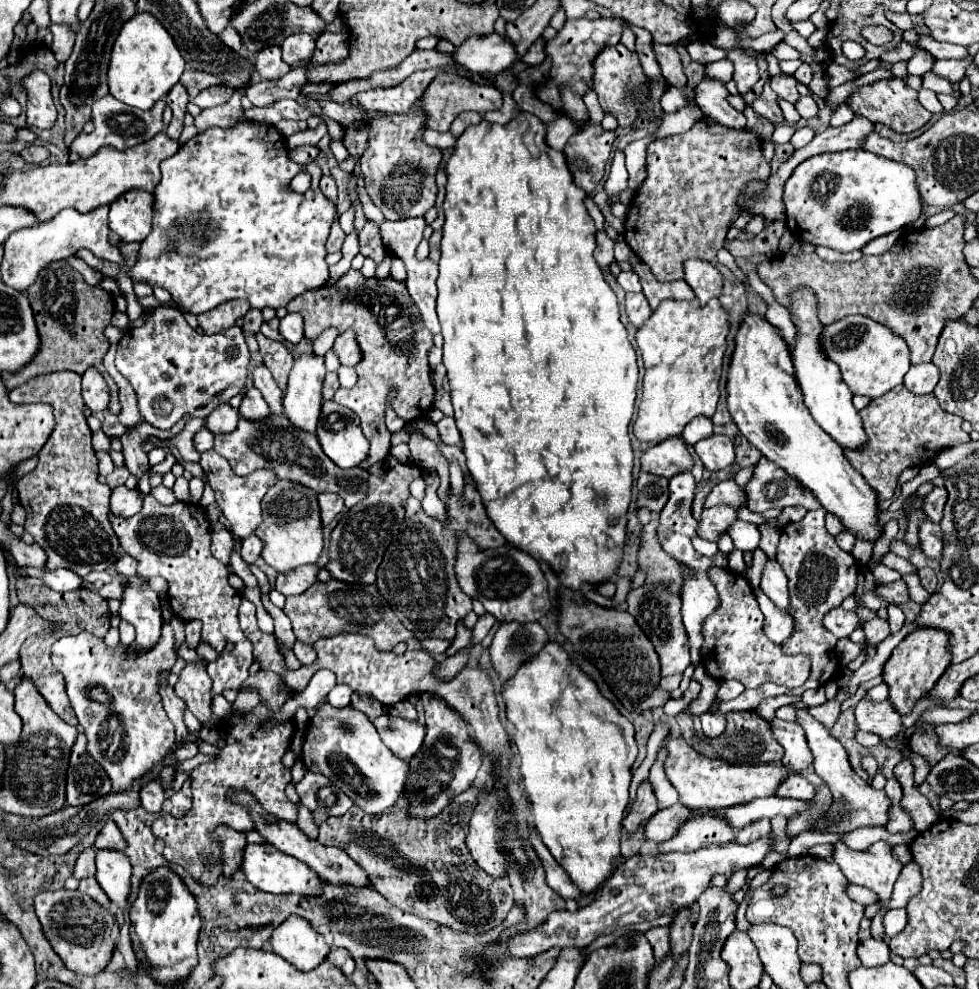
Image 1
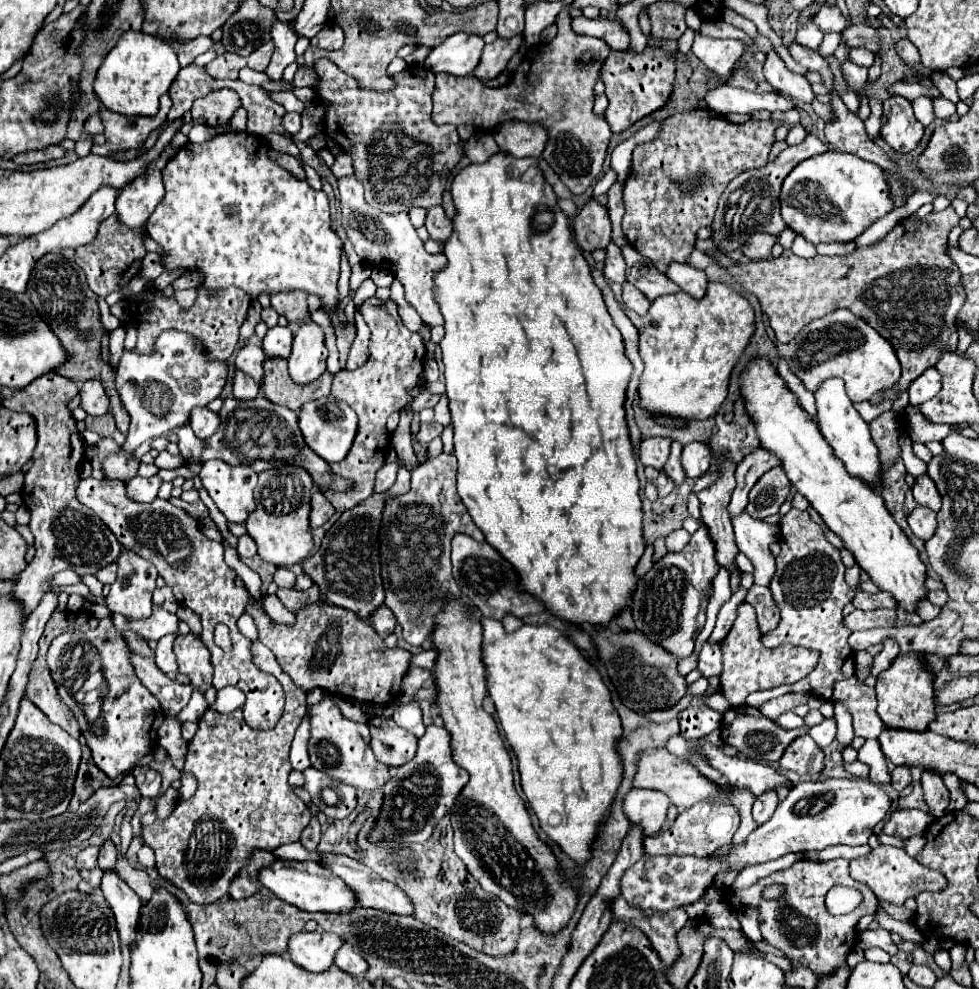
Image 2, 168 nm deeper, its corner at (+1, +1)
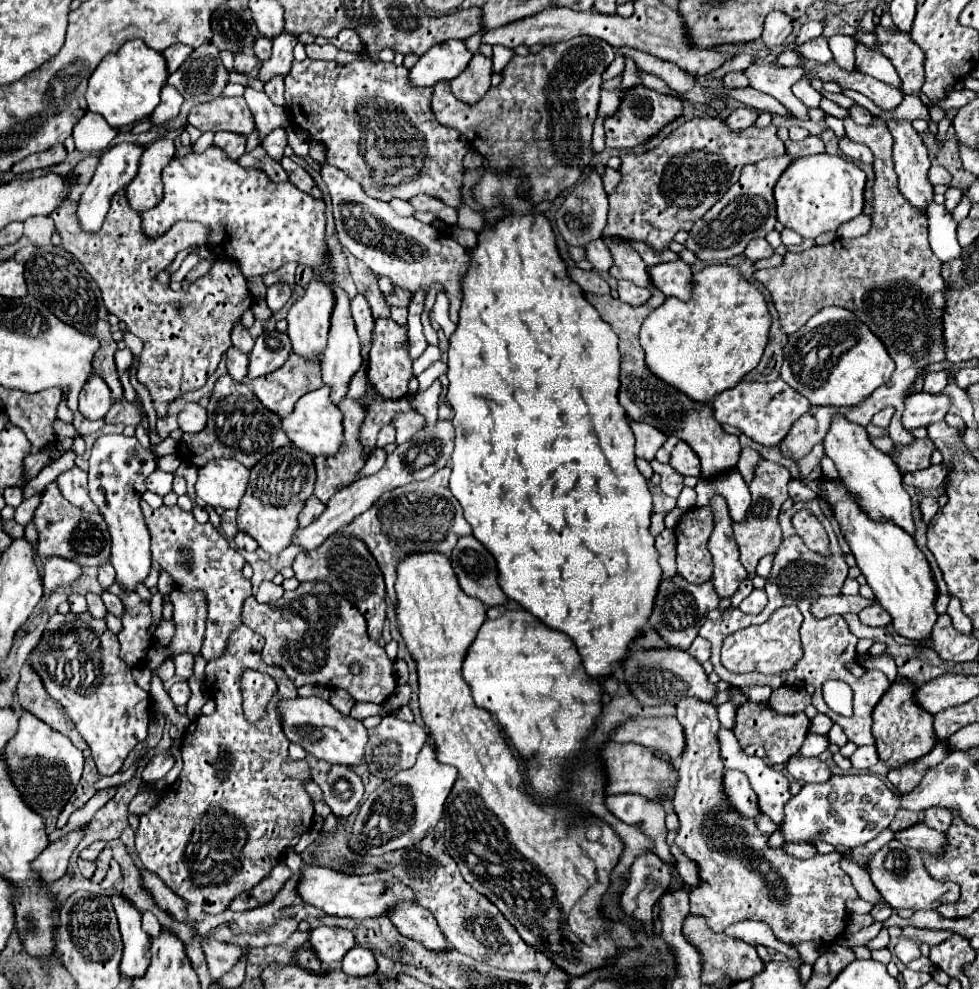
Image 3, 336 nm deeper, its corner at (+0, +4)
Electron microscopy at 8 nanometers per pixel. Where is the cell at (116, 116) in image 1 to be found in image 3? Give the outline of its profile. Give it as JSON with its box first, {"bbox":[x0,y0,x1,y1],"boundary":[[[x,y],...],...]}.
{"bbox":[150,85,184,125],"boundary":[[[164,85],[164,89],[162,89],[162,101],[160,101],[160,105],[156,107],[150,123],[152,123],[152,125],[162,125],[162,123],[178,117],[182,103],[184,103],[182,95],[180,95],[174,87]]]}

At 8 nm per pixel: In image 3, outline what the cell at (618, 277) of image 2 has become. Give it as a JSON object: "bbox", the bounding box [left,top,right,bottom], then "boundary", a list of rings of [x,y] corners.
{"bbox":[586,239,612,273],"boundary":[[[602,239],[586,245],[586,255],[588,255],[588,261],[594,265],[596,271],[608,273],[608,267],[612,265],[612,255],[610,255],[610,249],[606,247],[606,243]]]}

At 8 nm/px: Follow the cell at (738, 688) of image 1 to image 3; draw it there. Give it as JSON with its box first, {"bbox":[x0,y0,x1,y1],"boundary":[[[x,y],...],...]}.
{"bbox":[672,699,858,947],"boundary":[[[682,699],[680,705],[676,705],[676,711],[676,717],[686,731],[686,749],[678,763],[678,785],[672,801],[674,811],[680,819],[676,845],[700,865],[700,883],[690,895],[690,915],[706,917],[710,929],[716,933],[724,933],[726,927],[744,919],[764,921],[766,925],[770,925],[770,929],[780,941],[794,947],[804,941],[816,941],[822,945],[842,941],[850,917],[850,911],[846,909],[846,895],[850,895],[850,899],[858,899],[858,893],[852,887],[850,877],[838,865],[840,853],[816,853],[810,859],[796,859],[786,855],[782,849],[770,849],[766,845],[766,835],[756,829],[754,819],[746,819],[734,813],[722,793],[724,765],[716,741],[716,733],[720,729],[718,707],[700,699]]]}

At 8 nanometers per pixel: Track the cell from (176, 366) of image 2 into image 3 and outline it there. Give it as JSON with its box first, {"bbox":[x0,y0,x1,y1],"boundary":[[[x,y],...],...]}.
{"bbox":[88,435,156,595],"boundary":[[[100,435],[92,447],[90,471],[88,471],[88,489],[90,499],[100,507],[102,517],[108,523],[112,537],[112,565],[116,569],[116,583],[124,589],[126,595],[134,593],[140,583],[146,581],[152,555],[150,555],[150,535],[140,511],[140,497],[146,491],[144,481],[156,469],[156,455],[146,451],[136,435]]]}

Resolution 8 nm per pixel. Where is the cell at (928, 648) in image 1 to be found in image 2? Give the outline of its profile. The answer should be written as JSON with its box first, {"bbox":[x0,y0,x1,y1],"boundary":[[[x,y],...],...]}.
{"bbox":[877,654,935,732],"boundary":[[[899,654],[891,668],[877,676],[877,714],[883,720],[885,728],[895,730],[915,730],[925,732],[935,716],[935,694],[933,694],[935,676],[927,670],[921,654]]]}

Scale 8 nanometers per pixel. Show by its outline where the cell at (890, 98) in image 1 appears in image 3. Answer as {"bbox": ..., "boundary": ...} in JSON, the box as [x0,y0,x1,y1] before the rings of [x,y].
{"bbox":[886,119,932,211],"boundary":[[[906,119],[886,121],[894,137],[894,165],[902,195],[920,211],[932,201],[932,183],[928,179],[930,159],[918,131]]]}

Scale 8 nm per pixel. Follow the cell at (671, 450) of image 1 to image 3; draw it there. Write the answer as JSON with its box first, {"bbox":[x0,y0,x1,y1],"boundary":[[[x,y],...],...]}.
{"bbox":[630,423,668,461],"boundary":[[[630,423],[634,435],[636,435],[636,455],[652,461],[656,451],[664,445],[664,439],[668,439],[660,429],[648,425],[648,423]]]}

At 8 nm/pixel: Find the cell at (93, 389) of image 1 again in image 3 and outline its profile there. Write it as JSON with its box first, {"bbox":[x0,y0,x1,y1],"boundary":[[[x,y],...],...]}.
{"bbox":[80,375,112,419],"boundary":[[[92,375],[80,391],[80,413],[88,419],[100,419],[108,413],[110,405],[112,397],[108,385],[98,375]]]}

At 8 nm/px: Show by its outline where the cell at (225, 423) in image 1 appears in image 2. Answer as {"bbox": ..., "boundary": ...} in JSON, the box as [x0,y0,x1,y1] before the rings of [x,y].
{"bbox":[189,408,219,438],"boundary":[[[195,408],[191,410],[189,424],[197,438],[209,438],[211,434],[215,434],[215,426],[219,426],[219,416],[209,408]]]}

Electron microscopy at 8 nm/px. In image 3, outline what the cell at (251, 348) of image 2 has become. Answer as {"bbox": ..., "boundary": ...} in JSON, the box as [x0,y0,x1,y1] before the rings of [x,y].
{"bbox":[232,323,254,355],"boundary":[[[238,323],[238,325],[232,329],[232,345],[234,345],[234,347],[240,347],[240,351],[246,351],[246,355],[250,355],[252,343],[254,343],[254,339],[250,337],[248,329],[244,329],[244,327]]]}

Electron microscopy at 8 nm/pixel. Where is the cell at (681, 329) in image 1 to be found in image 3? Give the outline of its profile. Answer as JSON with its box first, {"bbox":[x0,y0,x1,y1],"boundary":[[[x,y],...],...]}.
{"bbox":[640,265,770,405],"boundary":[[[710,265],[700,273],[694,273],[694,283],[696,287],[690,301],[666,297],[666,301],[650,313],[642,325],[640,343],[646,355],[646,367],[652,371],[652,375],[678,391],[684,391],[684,395],[688,395],[692,401],[710,405],[716,395],[736,387],[742,377],[758,365],[768,343],[770,315],[764,295],[752,283],[748,283],[736,267]]]}

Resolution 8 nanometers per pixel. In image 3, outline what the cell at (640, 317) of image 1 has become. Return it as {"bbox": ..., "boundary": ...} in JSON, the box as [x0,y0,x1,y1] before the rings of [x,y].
{"bbox":[618,281,650,305],"boundary":[[[618,281],[618,295],[620,295],[620,301],[624,301],[628,305],[640,305],[640,303],[648,301],[650,291],[634,285],[632,281]]]}

